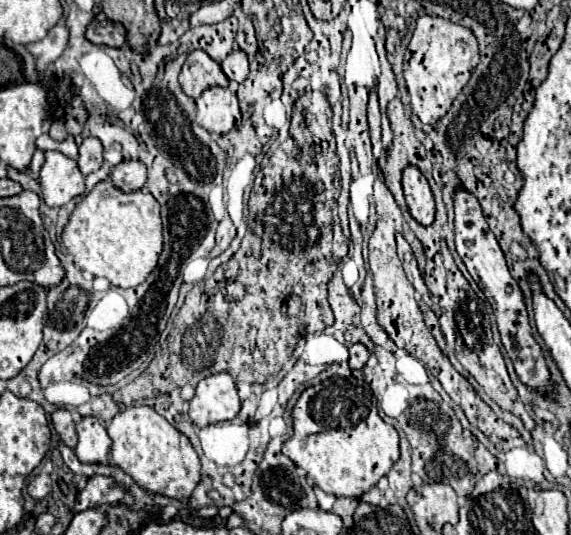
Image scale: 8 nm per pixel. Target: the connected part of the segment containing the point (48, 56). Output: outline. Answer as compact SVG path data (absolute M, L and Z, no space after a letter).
M58 23L48 31L48 35L42 41L26 45L26 49L36 59L36 71L44 71L50 63L54 63L64 53L66 43L68 43L68 29L64 23Z

